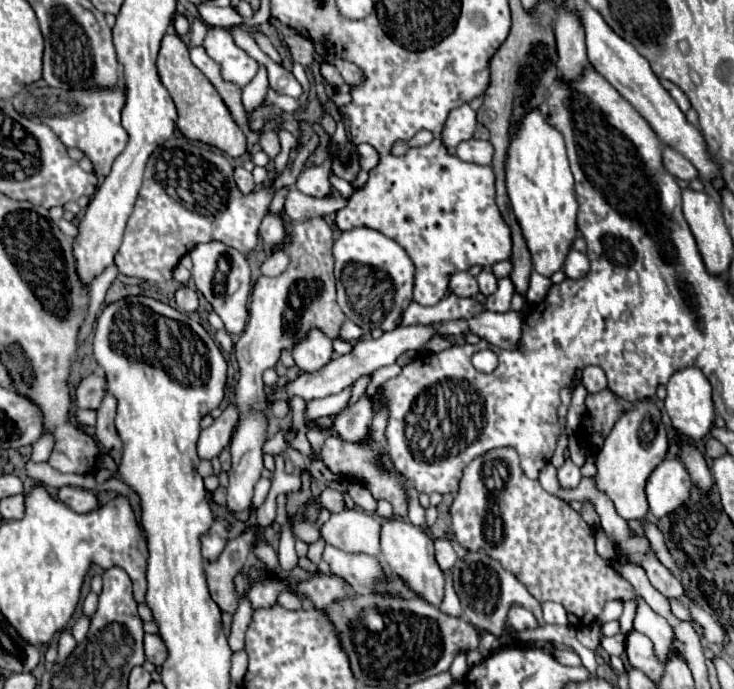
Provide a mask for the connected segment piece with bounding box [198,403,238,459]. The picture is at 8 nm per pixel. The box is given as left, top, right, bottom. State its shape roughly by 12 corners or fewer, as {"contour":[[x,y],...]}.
{"contour":[[230,403],[198,439],[200,459],[216,457],[228,447],[238,425],[238,409]]}

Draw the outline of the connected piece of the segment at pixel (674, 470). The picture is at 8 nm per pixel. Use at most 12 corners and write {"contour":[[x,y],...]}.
{"contour":[[678,459],[662,461],[646,483],[650,513],[670,515],[690,497]]}

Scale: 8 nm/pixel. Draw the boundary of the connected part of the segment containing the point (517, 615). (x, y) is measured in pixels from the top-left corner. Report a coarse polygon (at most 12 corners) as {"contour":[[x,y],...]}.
{"contour":[[514,605],[508,625],[516,631],[538,627],[528,609]]}

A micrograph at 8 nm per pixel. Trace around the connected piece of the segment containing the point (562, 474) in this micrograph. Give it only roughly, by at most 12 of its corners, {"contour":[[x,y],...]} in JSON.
{"contour":[[570,459],[558,469],[560,487],[574,489],[582,479]]}

